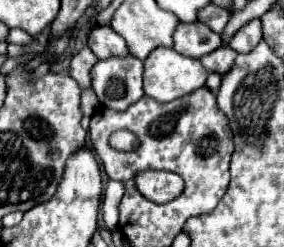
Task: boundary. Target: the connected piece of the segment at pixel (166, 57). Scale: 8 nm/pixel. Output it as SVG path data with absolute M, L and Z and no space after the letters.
M158 46L144 60L144 94L158 102L170 102L204 86L206 70L200 60Z

